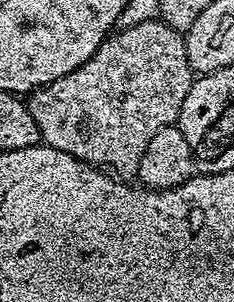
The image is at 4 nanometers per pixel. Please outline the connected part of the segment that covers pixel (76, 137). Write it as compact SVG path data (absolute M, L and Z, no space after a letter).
M155 19L111 32L92 59L76 67L76 71L34 90L26 106L32 111L32 119L36 119L45 144L81 161L102 161L102 165L114 165L118 172L131 173L152 135L156 135L160 127L177 122L180 107L184 107L184 99L195 79L194 68L188 63L185 36L165 21Z

